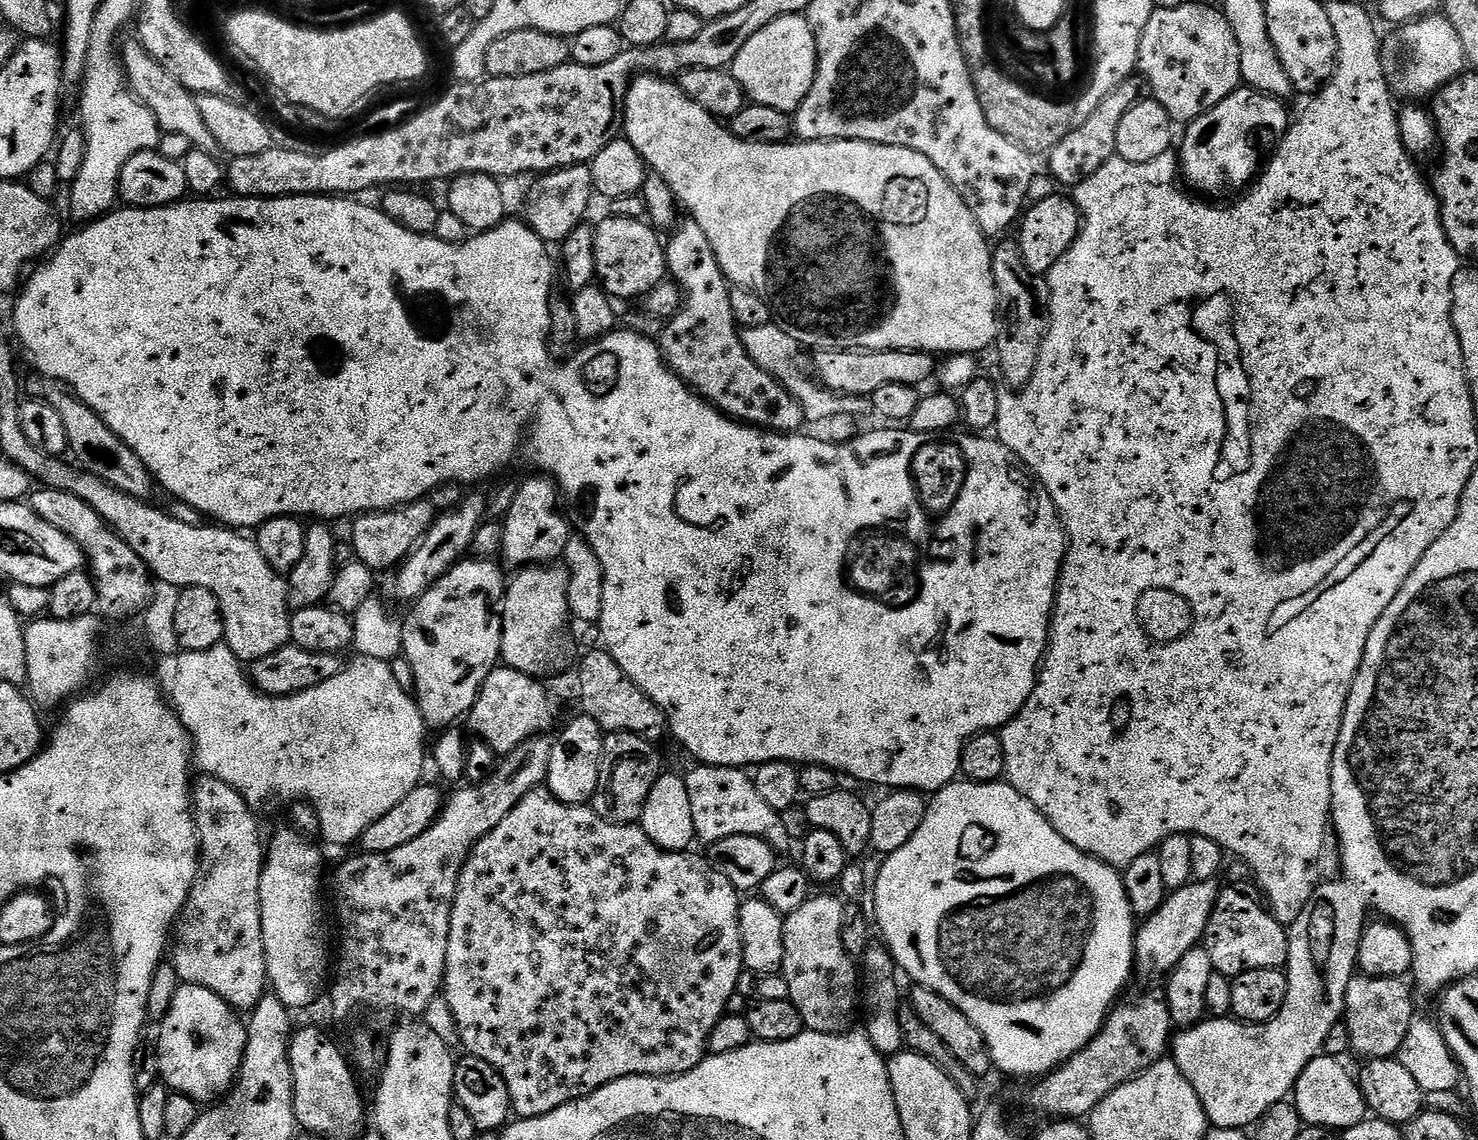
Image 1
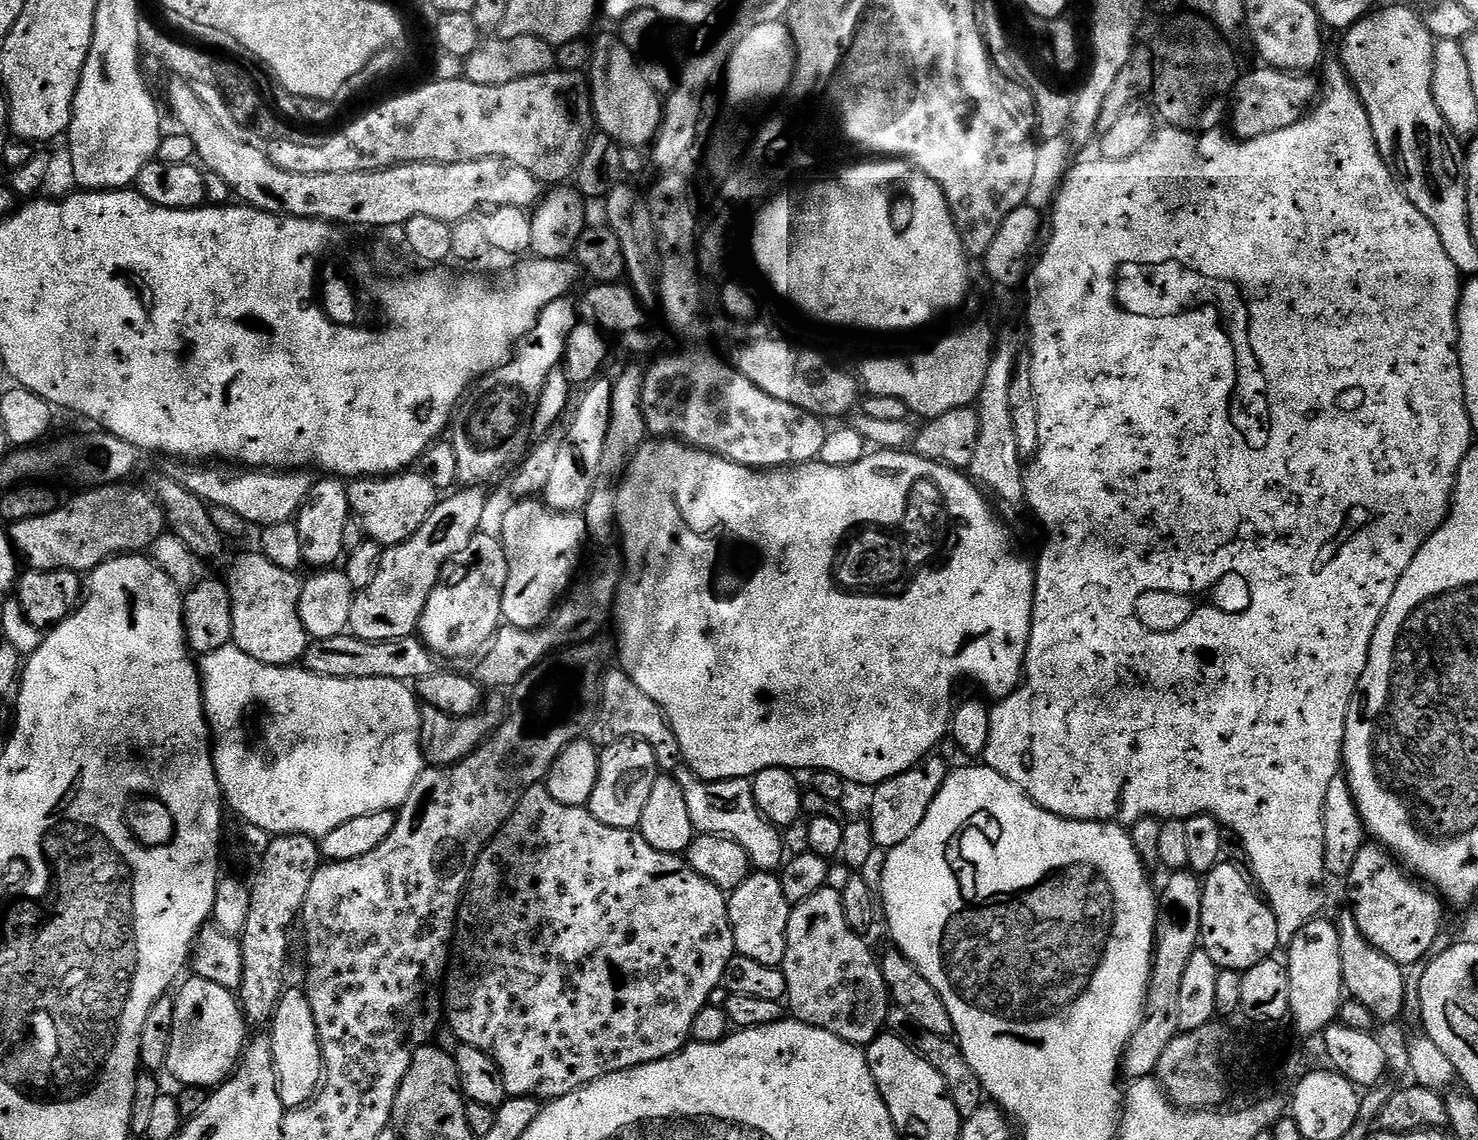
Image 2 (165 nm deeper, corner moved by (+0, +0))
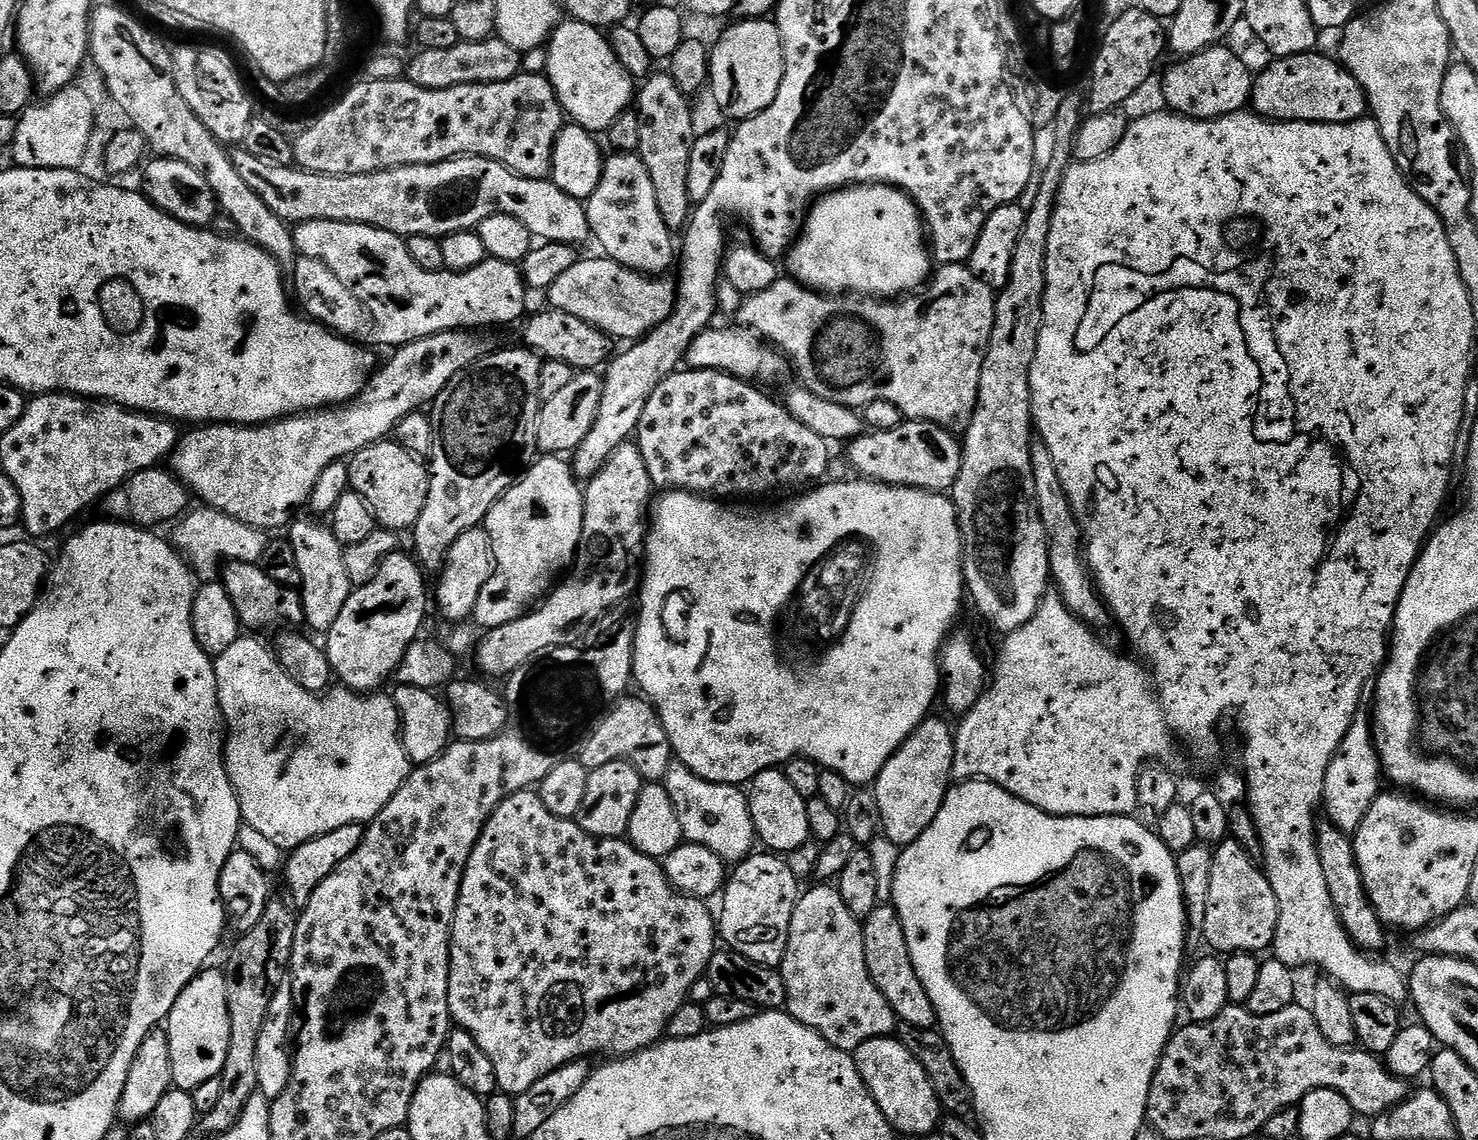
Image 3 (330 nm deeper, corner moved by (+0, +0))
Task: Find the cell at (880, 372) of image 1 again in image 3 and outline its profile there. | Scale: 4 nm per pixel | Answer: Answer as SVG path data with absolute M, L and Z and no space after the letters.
M710 326L694 342L690 342L690 350L686 357L686 364L689 369L709 368L715 372L728 372L739 380L749 382L759 381L761 385L780 384L787 376L793 375L791 364L787 356L779 348L760 339L755 332L743 327L716 328Z

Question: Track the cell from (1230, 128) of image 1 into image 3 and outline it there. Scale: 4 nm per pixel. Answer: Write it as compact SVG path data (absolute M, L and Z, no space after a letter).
M1320 50L1282 56L1271 61L1261 76L1252 81L1251 111L1265 120L1310 122L1311 124L1349 124L1365 119L1370 109L1368 99L1339 59L1323 56Z

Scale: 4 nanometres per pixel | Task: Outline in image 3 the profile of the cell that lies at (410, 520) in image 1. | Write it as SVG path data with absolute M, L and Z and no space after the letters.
M389 438L366 446L366 450L358 450L347 465L349 489L367 502L379 527L397 534L407 533L414 527L430 490L430 468L421 457Z

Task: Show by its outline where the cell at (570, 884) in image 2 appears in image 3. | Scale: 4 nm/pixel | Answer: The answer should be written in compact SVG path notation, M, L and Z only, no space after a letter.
M525 790L523 792L516 792L513 796L507 796L496 807L494 814L481 830L478 842L470 854L470 862L466 862L466 870L460 883L460 893L458 894L458 902L454 910L454 922L452 923L452 957L450 958L450 990L448 991L452 1023L457 1029L471 1034L474 1042L478 1042L478 1046L482 1046L482 1050L486 1050L486 1054L490 1057L490 1062L494 1062L497 1089L501 1093L513 1098L521 1096L524 1092L528 1092L530 1086L534 1086L534 1082L546 1078L546 1074L550 1074L554 1070L558 1070L575 1060L593 1058L592 1056L604 1056L600 1058L623 1058L625 1056L633 1056L636 1052L651 1048L653 1044L658 1044L661 1040L665 1039L670 1018L674 1018L674 1013L678 1010L678 1006L689 1003L691 986L698 979L706 976L710 958L718 950L718 920L714 915L713 909L711 912L708 907L709 905L705 901L695 900L693 896L685 896L684 893L679 892L666 878L661 861L656 860L652 856L642 854L633 844L629 844L627 839L599 840L590 834L586 834L586 830L579 828L575 819L567 820L566 818L558 818L554 814L550 814L550 810L546 810L542 798L535 791Z

